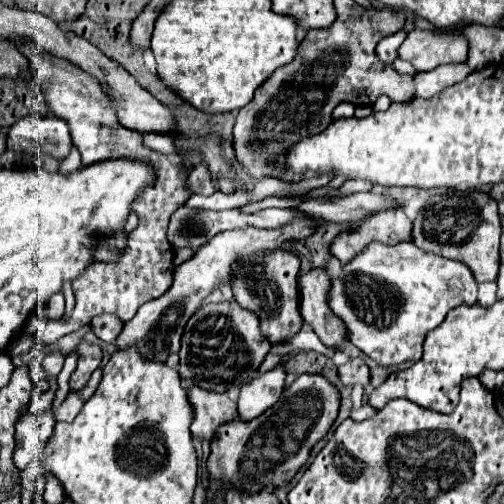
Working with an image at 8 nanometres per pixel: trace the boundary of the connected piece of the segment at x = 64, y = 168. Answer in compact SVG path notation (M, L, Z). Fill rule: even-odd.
M74 145L71 148L69 155L61 161L59 170L62 174L69 174L81 167L81 155Z

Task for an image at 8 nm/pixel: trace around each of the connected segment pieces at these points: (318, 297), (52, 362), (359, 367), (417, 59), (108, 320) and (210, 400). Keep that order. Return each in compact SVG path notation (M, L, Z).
M314 268L308 274L302 274L298 278L300 284L300 312L304 322L312 324L318 338L328 346L338 350L338 344L348 340L348 330L344 326L344 320L340 320L330 304L330 278L324 268Z
M52 350L52 352L48 352L48 354L42 358L42 362L44 362L46 374L58 374L58 372L62 370L62 366L64 366L64 354Z
M354 358L354 360L346 362L346 364L342 364L338 368L338 376L340 376L340 382L344 386L360 384L360 386L370 390L370 370L364 364L364 360L360 360L360 358Z
M412 30L398 48L398 58L412 62L416 70L432 70L440 64L464 63L468 49L462 34Z
M100 314L96 318L92 318L92 330L94 334L104 340L104 342L116 342L116 338L120 336L122 328L124 328L124 322L120 318L116 318L114 314Z
M192 388L188 392L188 400L194 408L192 436L198 440L212 440L216 436L218 426L232 422L238 416L236 402L228 398L228 394L220 392L204 392L202 388Z

